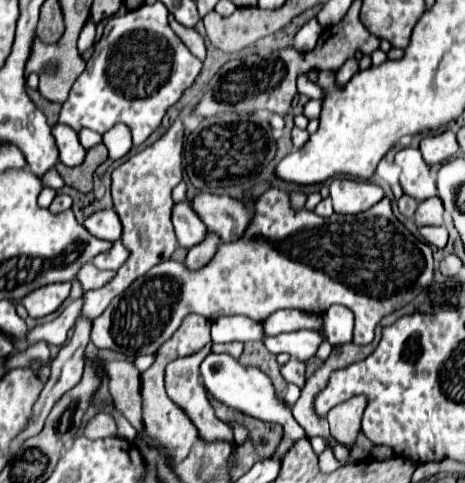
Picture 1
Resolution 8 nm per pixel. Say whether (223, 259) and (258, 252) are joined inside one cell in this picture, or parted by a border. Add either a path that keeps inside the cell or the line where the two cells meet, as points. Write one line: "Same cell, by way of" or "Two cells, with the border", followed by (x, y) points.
Same cell, by way of (241, 253)

